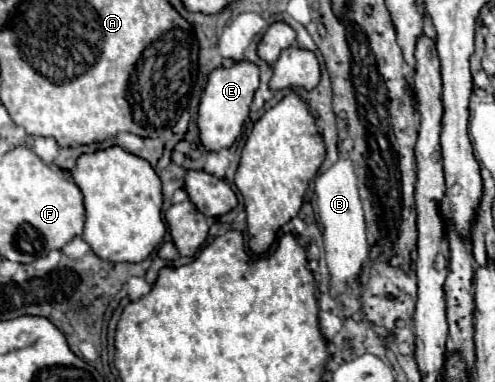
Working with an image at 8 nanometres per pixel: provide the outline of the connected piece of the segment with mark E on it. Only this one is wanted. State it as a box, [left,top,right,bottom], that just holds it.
[198,61,260,151]

